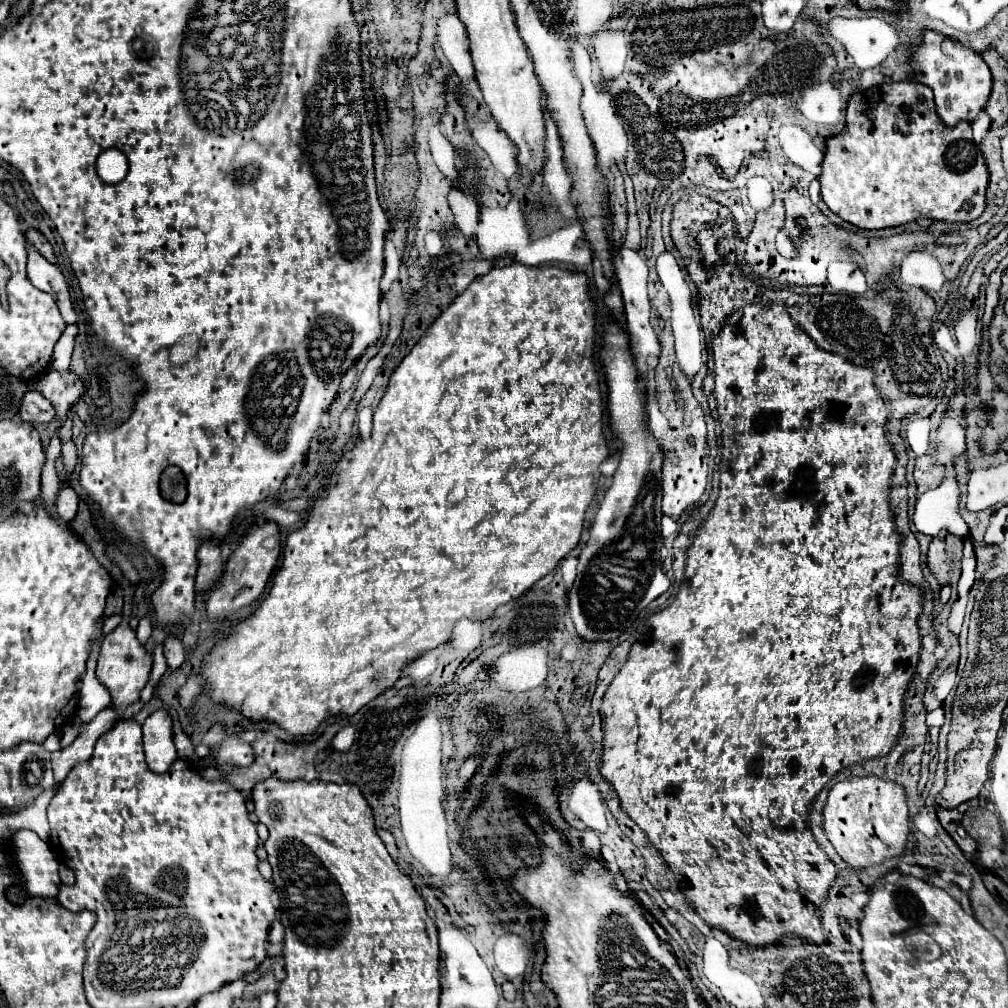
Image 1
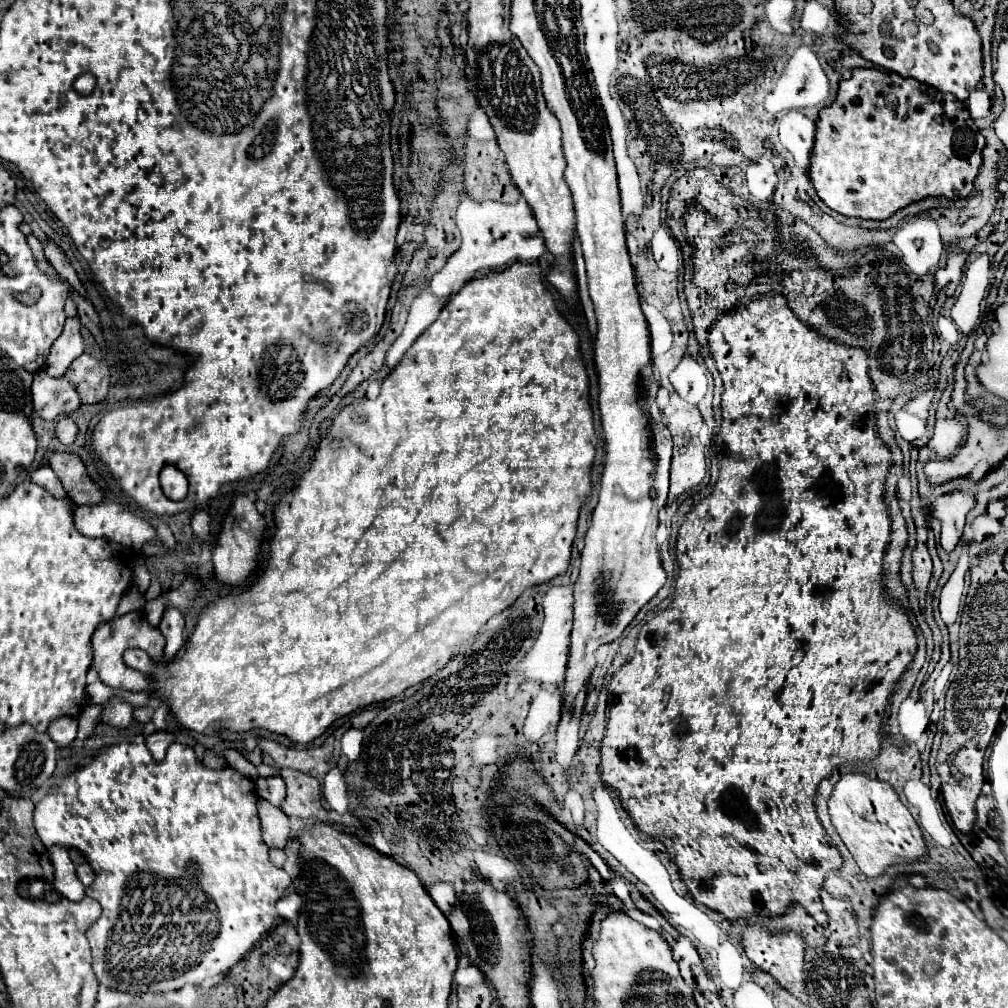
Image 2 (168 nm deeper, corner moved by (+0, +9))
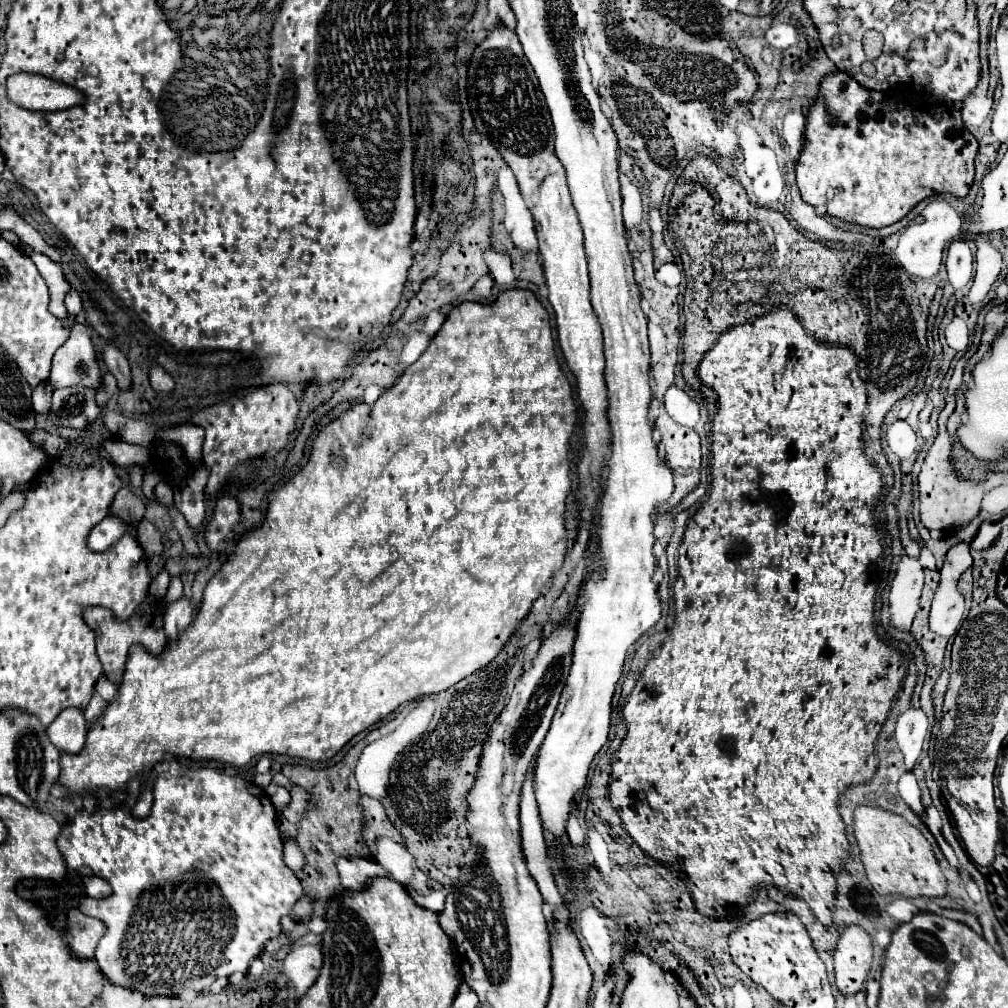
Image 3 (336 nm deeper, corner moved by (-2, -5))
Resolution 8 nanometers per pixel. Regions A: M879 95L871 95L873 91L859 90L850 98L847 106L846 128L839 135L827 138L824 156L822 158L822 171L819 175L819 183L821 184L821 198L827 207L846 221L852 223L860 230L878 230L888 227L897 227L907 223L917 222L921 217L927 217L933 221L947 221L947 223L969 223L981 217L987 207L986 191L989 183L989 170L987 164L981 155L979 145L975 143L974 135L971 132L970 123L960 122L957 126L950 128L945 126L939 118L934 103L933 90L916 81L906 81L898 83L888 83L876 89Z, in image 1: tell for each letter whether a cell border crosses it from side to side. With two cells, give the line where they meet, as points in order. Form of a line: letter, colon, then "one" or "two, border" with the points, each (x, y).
A: one

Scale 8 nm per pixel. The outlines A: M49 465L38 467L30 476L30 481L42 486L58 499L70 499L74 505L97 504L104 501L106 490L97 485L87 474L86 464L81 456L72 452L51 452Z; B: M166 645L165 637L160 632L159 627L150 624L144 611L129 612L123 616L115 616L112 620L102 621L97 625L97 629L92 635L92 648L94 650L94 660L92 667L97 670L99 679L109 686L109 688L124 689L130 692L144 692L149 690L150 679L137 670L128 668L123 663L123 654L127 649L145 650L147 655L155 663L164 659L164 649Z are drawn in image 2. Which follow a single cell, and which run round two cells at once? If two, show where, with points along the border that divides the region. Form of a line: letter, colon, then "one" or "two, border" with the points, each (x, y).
A: two, border (49, 465), (60, 482), (68, 498)
B: one

